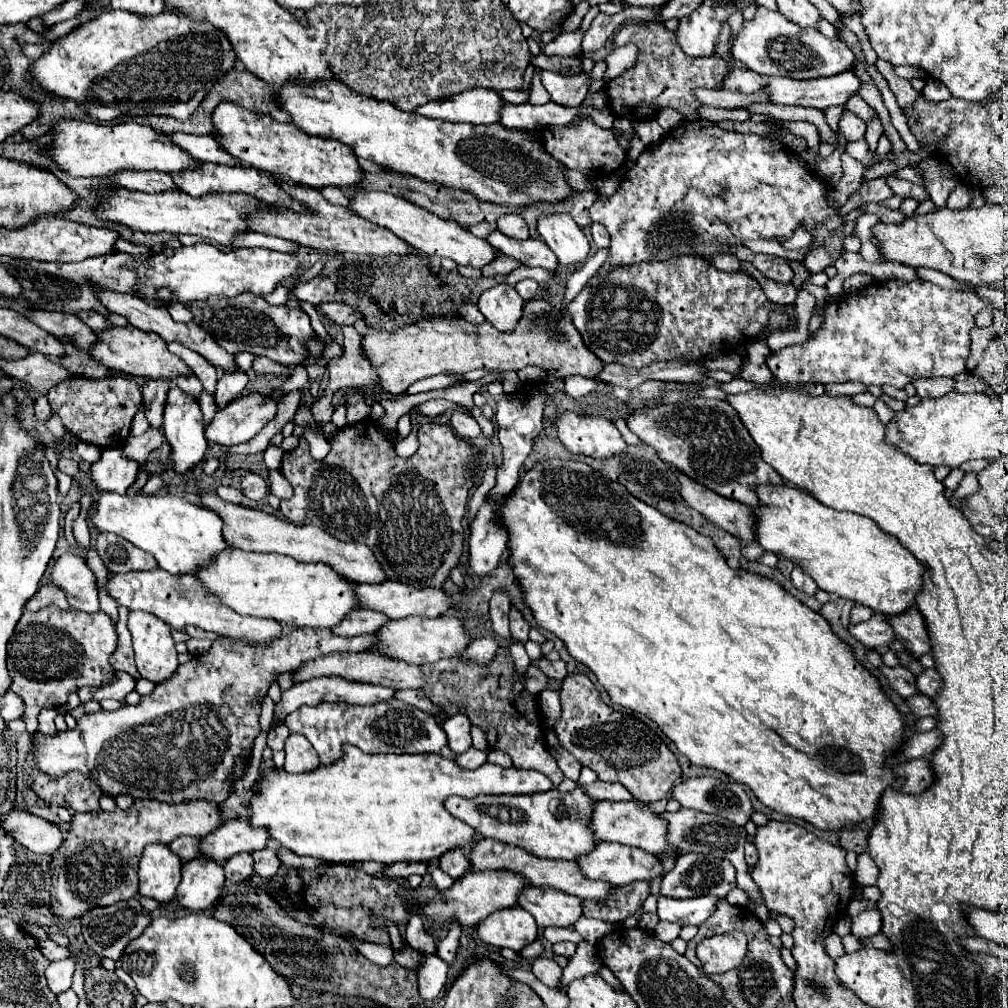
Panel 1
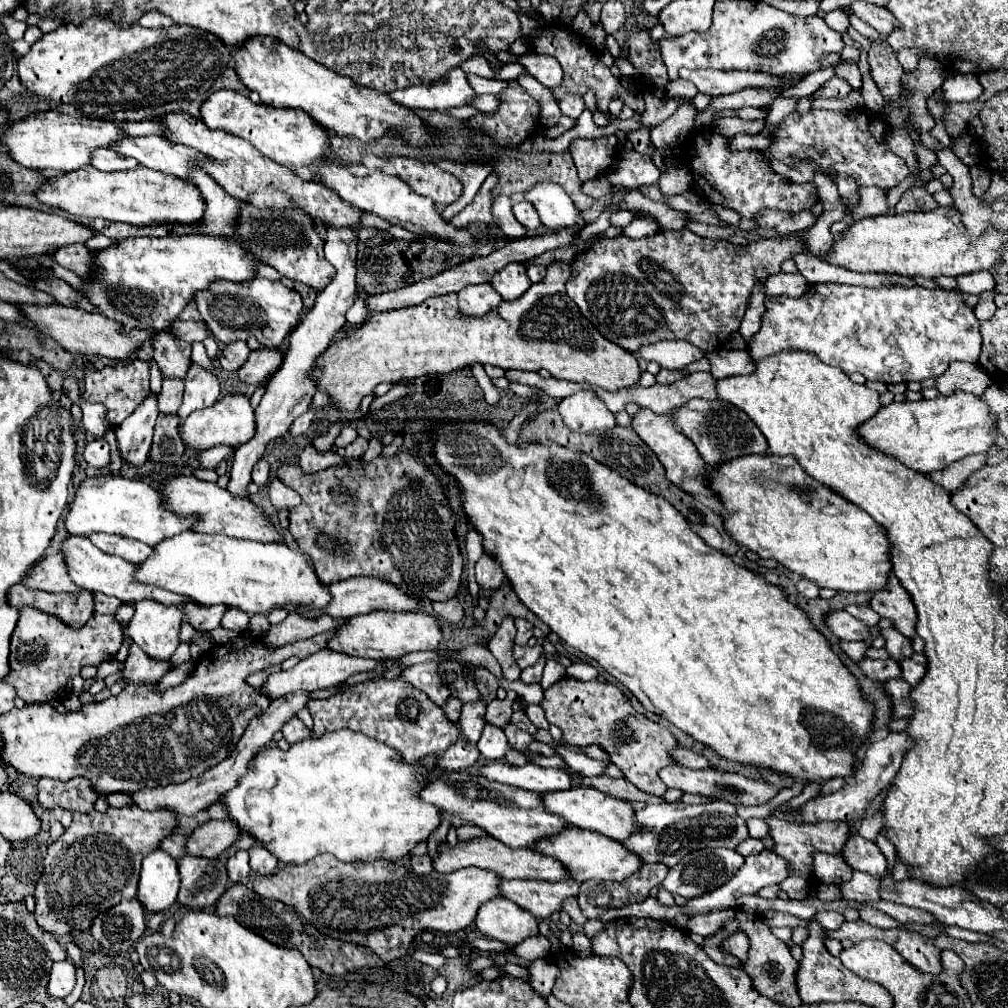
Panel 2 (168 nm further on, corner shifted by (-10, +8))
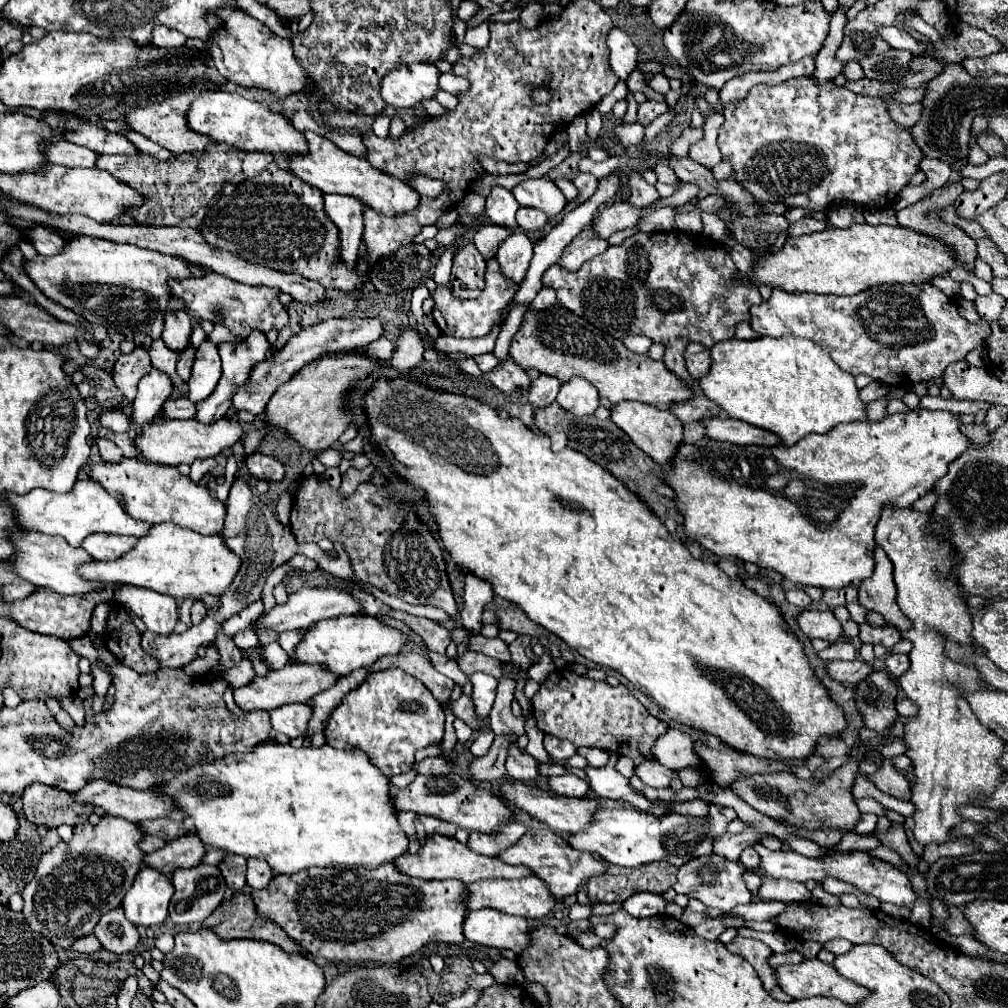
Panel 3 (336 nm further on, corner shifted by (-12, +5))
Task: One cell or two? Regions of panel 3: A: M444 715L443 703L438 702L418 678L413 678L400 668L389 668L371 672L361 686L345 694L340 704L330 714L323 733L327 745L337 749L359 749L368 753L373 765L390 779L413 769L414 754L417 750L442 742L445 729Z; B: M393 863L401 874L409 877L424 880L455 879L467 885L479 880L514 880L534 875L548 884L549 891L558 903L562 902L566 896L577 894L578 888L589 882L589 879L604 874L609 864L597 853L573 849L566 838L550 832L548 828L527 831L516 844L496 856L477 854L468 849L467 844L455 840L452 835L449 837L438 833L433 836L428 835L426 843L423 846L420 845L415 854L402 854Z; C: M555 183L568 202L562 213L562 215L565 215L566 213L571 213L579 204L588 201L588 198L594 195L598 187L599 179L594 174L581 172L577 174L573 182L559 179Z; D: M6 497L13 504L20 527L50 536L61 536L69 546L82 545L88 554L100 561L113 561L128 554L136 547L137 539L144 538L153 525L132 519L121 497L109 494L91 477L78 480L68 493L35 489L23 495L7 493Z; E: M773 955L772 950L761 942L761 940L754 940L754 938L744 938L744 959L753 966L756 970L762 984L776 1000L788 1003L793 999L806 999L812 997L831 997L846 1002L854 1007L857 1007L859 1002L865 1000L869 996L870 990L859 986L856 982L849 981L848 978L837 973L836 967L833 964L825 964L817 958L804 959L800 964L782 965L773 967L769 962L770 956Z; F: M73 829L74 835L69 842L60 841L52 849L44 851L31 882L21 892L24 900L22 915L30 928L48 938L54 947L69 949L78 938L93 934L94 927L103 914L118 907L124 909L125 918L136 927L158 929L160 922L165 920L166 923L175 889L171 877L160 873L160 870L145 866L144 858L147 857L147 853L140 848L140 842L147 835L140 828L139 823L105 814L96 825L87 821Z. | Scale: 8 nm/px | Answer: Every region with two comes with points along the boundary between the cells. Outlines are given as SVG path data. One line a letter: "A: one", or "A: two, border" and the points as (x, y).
A: one
B: two, border (496, 855), (507, 863), (525, 865), (533, 874)
C: two, border (573, 182), (572, 184), (578, 193), (575, 198), (568, 202)
D: two, border (137, 538), (132, 535), (96, 532), (91, 533), (82, 544)
E: two, border (775, 967), (777, 984), (785, 993), (788, 993), (793, 998)
F: two, border (144, 864), (123, 896), (121, 907)

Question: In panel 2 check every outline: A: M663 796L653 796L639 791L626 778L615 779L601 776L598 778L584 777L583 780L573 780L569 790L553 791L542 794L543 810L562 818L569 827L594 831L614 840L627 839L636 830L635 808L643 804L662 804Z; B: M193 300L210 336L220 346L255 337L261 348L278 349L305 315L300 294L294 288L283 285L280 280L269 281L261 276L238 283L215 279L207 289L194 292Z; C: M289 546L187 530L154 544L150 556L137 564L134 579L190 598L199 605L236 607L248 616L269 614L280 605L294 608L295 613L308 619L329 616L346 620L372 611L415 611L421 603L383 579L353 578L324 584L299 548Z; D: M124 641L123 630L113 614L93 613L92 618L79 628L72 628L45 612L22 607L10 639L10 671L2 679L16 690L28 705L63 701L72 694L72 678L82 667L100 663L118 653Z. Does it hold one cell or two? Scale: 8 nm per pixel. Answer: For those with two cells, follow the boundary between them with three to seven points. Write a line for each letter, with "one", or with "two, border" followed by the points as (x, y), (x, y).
A: two, border (573, 786), (591, 785), (611, 796), (636, 805)
B: one
C: two, border (327, 584), (326, 589), (330, 597), (323, 606), (299, 603), (293, 607)
D: one

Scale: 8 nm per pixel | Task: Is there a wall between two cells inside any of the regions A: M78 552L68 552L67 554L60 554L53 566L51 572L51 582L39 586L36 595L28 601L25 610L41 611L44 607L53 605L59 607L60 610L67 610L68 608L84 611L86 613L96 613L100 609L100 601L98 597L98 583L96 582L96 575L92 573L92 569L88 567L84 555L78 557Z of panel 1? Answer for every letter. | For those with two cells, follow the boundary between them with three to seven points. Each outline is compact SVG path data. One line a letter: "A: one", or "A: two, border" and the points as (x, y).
A: two, border (51, 582), (65, 593), (70, 607)

